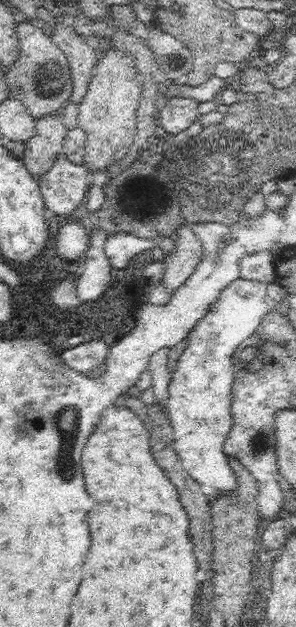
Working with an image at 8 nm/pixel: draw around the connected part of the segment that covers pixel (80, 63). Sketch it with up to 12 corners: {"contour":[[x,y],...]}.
{"contour":[[59,17],[51,35],[72,74],[71,101],[88,92],[98,51]]}

